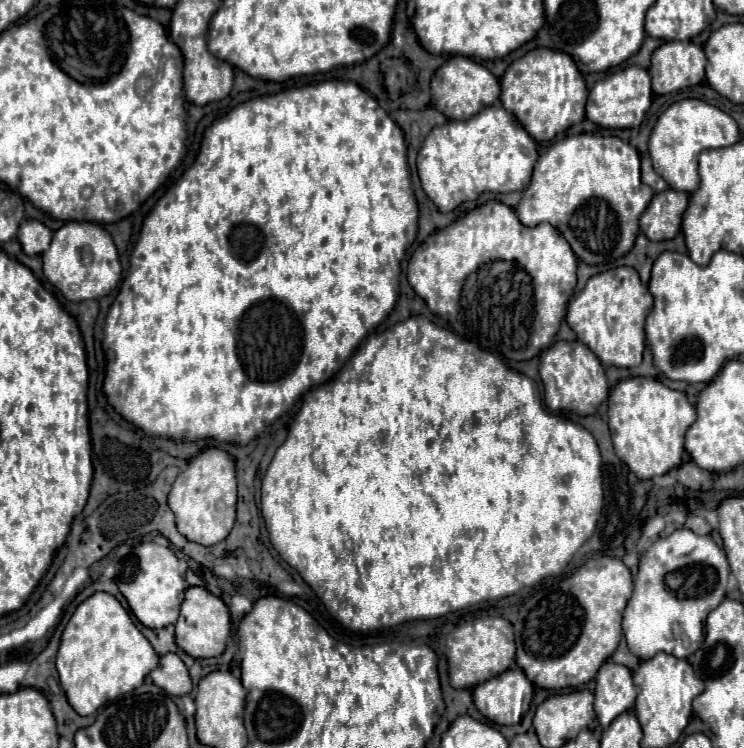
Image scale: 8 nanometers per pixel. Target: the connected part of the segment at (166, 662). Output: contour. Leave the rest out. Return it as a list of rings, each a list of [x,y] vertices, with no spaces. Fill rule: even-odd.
[[[172,654],[160,658],[160,664],[156,670],[150,672],[150,678],[156,686],[160,686],[170,696],[184,696],[184,694],[190,694],[192,690],[186,664]]]

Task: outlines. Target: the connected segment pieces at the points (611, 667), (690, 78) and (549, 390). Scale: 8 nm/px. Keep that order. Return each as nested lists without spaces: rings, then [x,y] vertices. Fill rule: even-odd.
[[[612,660],[604,662],[596,674],[594,690],[594,712],[602,728],[608,728],[610,722],[620,716],[620,712],[632,710],[638,688],[632,684],[632,674],[626,666],[614,664]]]
[[[664,42],[654,54],[652,54],[652,66],[648,68],[650,78],[652,78],[652,92],[654,94],[670,94],[676,90],[682,90],[686,86],[696,86],[704,80],[704,66],[706,66],[706,56],[704,50],[692,42]]]
[[[556,342],[540,354],[540,378],[544,384],[544,402],[554,412],[574,412],[578,416],[590,416],[608,396],[608,380],[604,366],[580,342]]]

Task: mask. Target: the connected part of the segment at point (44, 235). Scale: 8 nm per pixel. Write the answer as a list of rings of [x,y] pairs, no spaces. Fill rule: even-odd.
[[[24,220],[24,224],[20,224],[18,240],[28,256],[36,256],[48,248],[52,240],[52,232],[36,220]]]

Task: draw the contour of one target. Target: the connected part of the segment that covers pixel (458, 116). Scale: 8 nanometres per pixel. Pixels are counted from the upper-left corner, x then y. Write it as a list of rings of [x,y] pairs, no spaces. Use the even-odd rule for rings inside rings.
[[[452,56],[446,60],[444,66],[440,66],[430,82],[430,92],[432,92],[432,104],[436,110],[440,110],[446,118],[450,120],[468,120],[480,108],[486,108],[494,104],[500,96],[500,82],[494,78],[494,74],[478,64],[472,58],[466,56]]]

